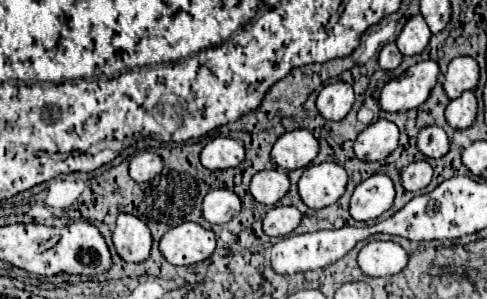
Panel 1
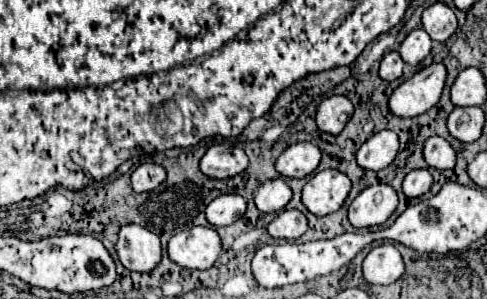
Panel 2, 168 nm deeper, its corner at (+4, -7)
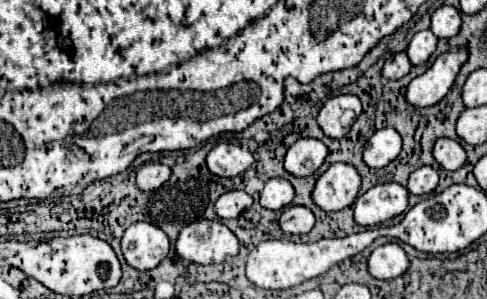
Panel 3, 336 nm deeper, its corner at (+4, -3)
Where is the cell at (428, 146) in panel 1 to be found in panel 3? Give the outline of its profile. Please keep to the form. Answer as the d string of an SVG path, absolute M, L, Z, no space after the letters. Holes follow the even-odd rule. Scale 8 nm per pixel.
M438 139L434 145L434 157L440 167L448 171L456 171L466 163L466 151L454 139Z

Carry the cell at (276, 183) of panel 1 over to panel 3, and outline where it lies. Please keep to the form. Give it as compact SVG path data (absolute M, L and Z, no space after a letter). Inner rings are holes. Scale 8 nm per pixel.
M270 179L260 191L260 205L266 209L282 209L284 205L292 203L292 199L294 187L286 179Z

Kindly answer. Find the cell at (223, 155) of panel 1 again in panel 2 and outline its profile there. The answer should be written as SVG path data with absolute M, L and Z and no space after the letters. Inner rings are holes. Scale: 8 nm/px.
M212 145L200 159L200 169L210 179L226 179L242 173L248 167L248 157L240 147Z

